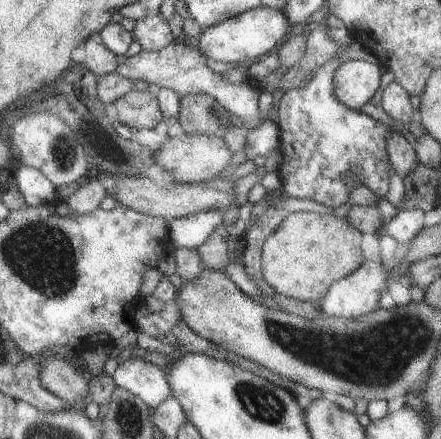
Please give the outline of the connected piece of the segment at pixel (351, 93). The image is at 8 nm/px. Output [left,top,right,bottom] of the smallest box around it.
[334,60,383,109]

